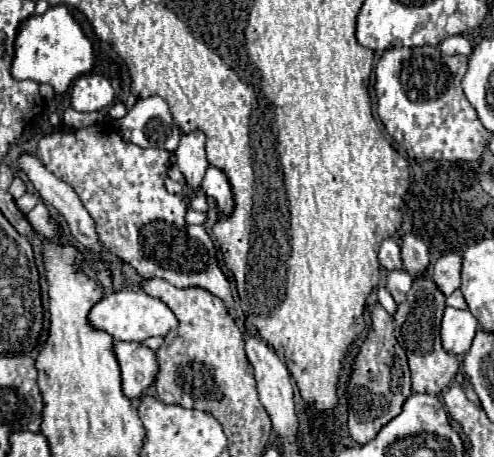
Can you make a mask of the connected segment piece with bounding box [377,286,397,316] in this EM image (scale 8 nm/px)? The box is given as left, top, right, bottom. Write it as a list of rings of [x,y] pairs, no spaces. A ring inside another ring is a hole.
[[[381,286],[377,294],[379,294],[379,304],[381,304],[381,306],[383,306],[391,316],[393,316],[393,312],[397,310],[397,304],[395,304],[395,300],[391,298],[391,294],[387,292],[387,288],[383,288],[383,286]]]

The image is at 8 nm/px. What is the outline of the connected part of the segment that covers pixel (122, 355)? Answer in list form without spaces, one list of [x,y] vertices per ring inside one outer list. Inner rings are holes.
[[[115,342],[113,354],[121,366],[123,394],[137,400],[157,376],[157,356],[139,342]]]

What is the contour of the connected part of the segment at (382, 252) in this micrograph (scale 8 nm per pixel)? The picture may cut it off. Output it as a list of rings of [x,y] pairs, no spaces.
[[[393,238],[383,240],[383,244],[379,248],[379,264],[387,272],[391,272],[391,270],[403,270],[403,264],[401,264],[401,246],[397,244],[397,240],[393,240]]]

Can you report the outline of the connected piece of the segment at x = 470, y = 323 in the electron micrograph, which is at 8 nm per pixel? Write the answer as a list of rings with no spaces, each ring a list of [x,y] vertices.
[[[447,306],[441,322],[441,342],[445,352],[459,356],[469,352],[473,336],[477,332],[477,320],[469,310],[457,310]]]

